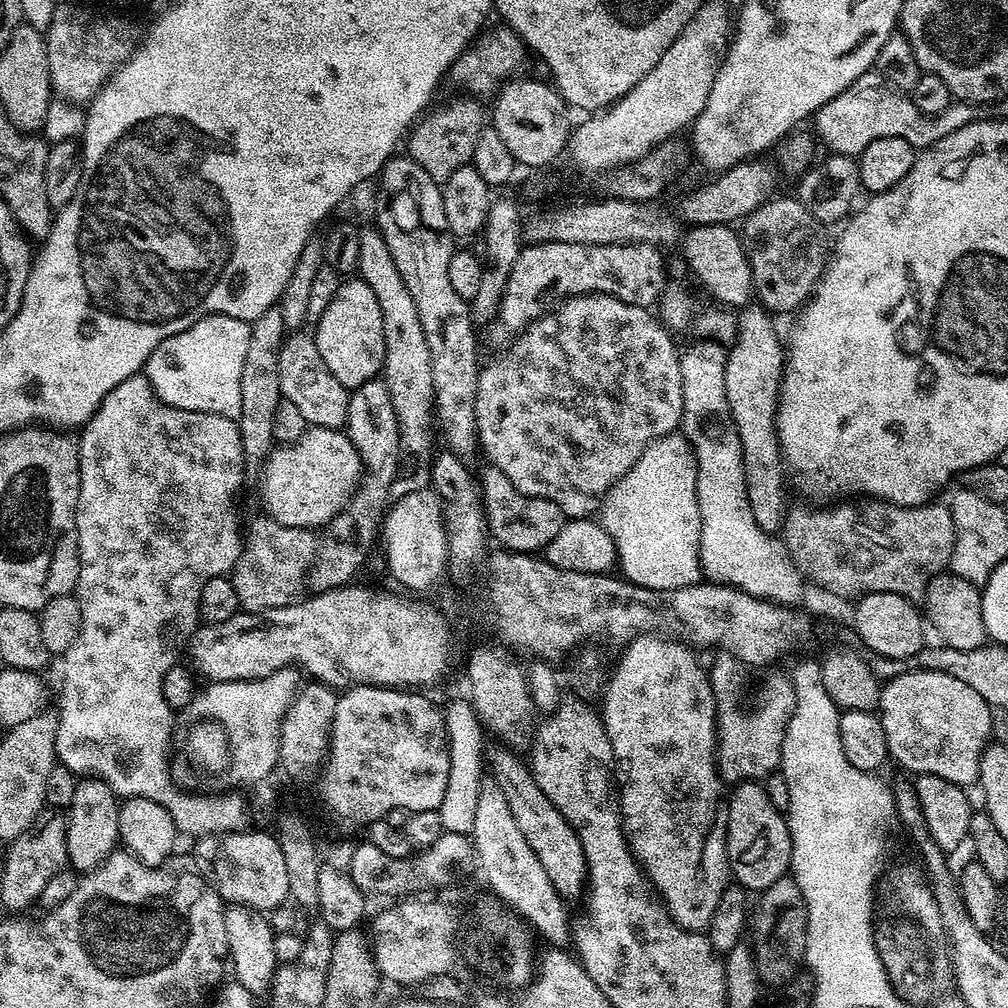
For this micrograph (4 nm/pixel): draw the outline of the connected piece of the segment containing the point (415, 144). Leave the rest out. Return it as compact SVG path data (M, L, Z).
M457 95L457 100L448 100L441 108L433 107L425 111L412 125L406 136L406 152L411 156L430 178L438 182L446 181L454 170L472 163L474 146L478 142L478 134L486 127L486 108L479 99L467 95Z

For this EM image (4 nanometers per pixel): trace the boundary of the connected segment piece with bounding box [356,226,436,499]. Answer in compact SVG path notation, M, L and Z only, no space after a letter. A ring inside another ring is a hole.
M375 226L360 228L356 272L359 279L364 280L370 290L374 290L374 298L378 298L378 310L382 310L382 379L390 390L390 400L398 418L400 455L407 460L401 463L392 484L392 496L400 499L427 487L431 481L431 464L434 459L432 430L434 432L436 421L430 351L422 330L422 321L418 319L418 306L414 306L414 298L410 298L410 290L406 290L406 282L402 282L402 274L398 274L398 266L394 266L394 258L390 255L390 246L386 246L386 238L382 238L380 229Z

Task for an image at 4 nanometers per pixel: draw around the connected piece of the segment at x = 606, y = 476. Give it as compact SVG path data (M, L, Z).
M598 294L569 297L557 307L557 310L558 312L556 314L556 318L552 312L541 316L534 323L532 323L530 327L524 329L524 331L521 332L515 340L511 341L511 343L509 343L507 347L501 351L505 352L502 353L497 360L490 361L488 365L485 363L483 367L480 368L476 404L477 438L479 440L478 448L482 453L482 456L484 452L485 458L488 459L485 461L487 461L491 467L502 470L502 474L506 474L506 478L510 478L510 482L522 494L533 496L534 498L546 498L550 502L554 502L564 512L565 517L588 518L601 507L604 493L609 492L609 490L611 490L611 488L615 486L617 482L619 482L619 480L621 480L621 478L623 478L625 474L629 472L629 470L631 470L631 468L634 466L634 462L638 462L638 458L642 458L642 454L654 441L656 441L658 438L662 438L663 436L673 435L673 433L675 433L677 429L681 427L684 418L684 403L682 402L682 370L680 369L680 352L678 351L678 347L676 348L675 342L672 341L675 340L673 335L668 331L667 328L664 327L663 324L660 323L659 319L653 313L652 315L650 314L651 311L648 308L642 308L634 306L633 304L624 303L620 299L616 299L613 296Z

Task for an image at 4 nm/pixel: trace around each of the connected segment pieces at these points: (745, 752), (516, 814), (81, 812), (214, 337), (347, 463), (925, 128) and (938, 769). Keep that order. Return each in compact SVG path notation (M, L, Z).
M730 652L715 653L716 661L708 672L716 699L716 769L729 785L743 784L745 780L763 781L779 769L782 742L786 726L794 714L794 686L787 675L772 672L760 688L761 704L757 708L740 709L744 700L744 672L741 661Z
M489 743L486 748L487 771L506 797L515 825L522 830L527 845L538 856L538 862L542 862L542 867L553 883L554 890L565 901L572 902L575 896L585 895L588 882L588 867L582 844L576 832L566 822L566 818L562 818L554 802L550 802L550 798L546 798L546 794L542 794L542 790L536 785L531 767L525 761L523 764L516 756L519 755L503 743Z
M84 778L77 783L73 801L66 809L65 844L68 851L67 863L77 873L87 874L96 869L105 858L117 851L120 844L118 814L121 801L109 784L95 778Z
M204 316L186 330L166 338L150 354L142 369L163 404L182 410L209 412L239 421L242 410L242 362L251 323L229 316Z
M309 427L302 438L293 444L282 444L273 447L268 460L258 477L260 496L264 499L264 508L269 517L282 526L291 528L323 529L332 523L332 519L352 500L353 494L360 487L362 479L362 465L358 458L358 450L350 442L347 431L339 428Z
M869 70L863 72L850 86L846 86L846 90L842 90L842 94L830 98L830 102L826 102L826 106L818 109L814 123L816 123L817 132L815 135L818 140L818 135L820 135L820 140L828 147L829 153L859 158L862 150L866 150L866 146L870 146L870 142L878 142L878 138L906 138L906 142L910 142L910 146L914 149L929 148L934 142L946 138L946 134L954 134L954 130L962 130L962 126L973 124L976 120L981 119L981 116L981 109L977 105L963 102L954 102L950 106L946 106L946 110L942 110L942 114L937 116L922 114L922 110L918 110L918 106L914 106L914 102L905 93L896 91L891 84L885 82L879 72Z
M913 667L911 670L899 672L881 687L878 715L886 734L889 757L893 761L897 760L906 771L916 776L934 774L938 778L946 778L946 782L961 786L975 785L979 781L980 755L990 743L988 735L991 732L993 735L994 732L994 712L972 687L966 686L966 682L959 678L950 678L950 674L925 668Z

